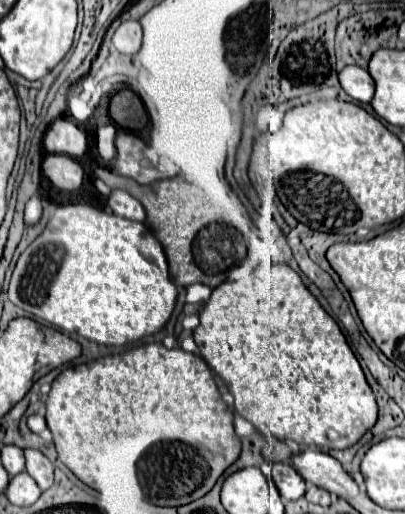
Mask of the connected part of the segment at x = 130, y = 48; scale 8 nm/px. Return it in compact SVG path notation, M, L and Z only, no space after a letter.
M137 20L123 22L113 34L113 46L121 54L137 54L141 48L141 24Z

